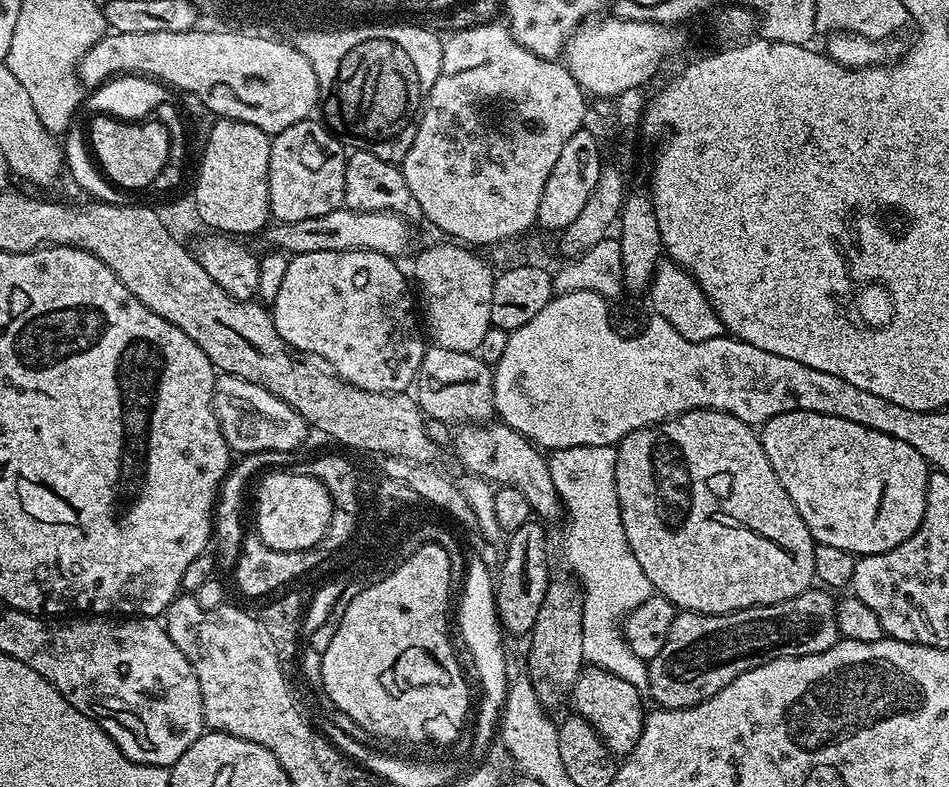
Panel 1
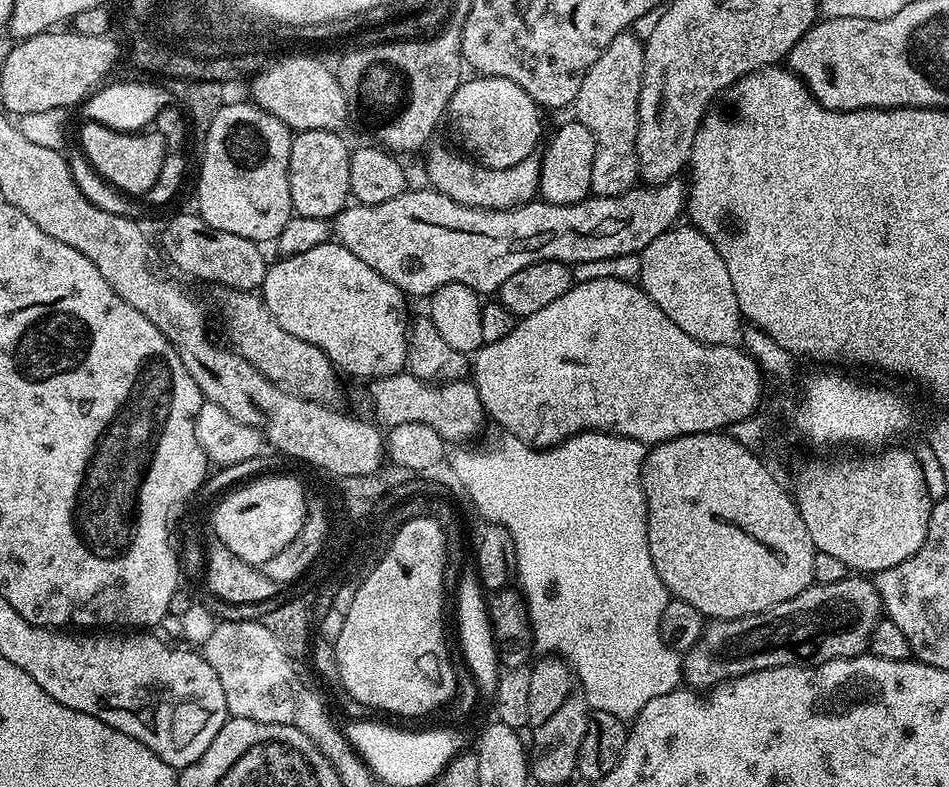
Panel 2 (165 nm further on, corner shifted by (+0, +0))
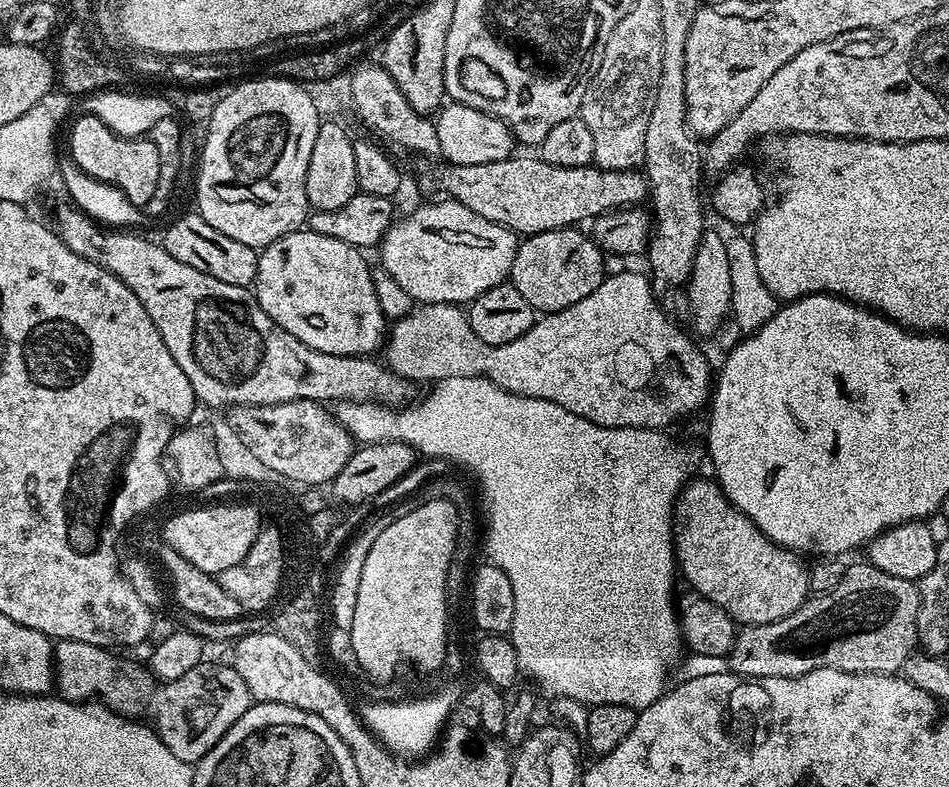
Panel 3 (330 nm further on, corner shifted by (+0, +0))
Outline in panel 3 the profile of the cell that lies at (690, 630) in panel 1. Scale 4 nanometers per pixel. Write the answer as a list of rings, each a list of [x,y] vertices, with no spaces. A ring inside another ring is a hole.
[[[848,564],[842,582],[834,590],[809,595],[794,614],[778,618],[778,622],[745,624],[737,631],[732,651],[728,653],[731,671],[741,678],[754,676],[801,676],[819,668],[837,668],[843,672],[886,672],[901,671],[906,658],[917,645],[916,622],[920,605],[919,587],[906,578],[894,578],[886,570],[878,570],[872,564]]]

